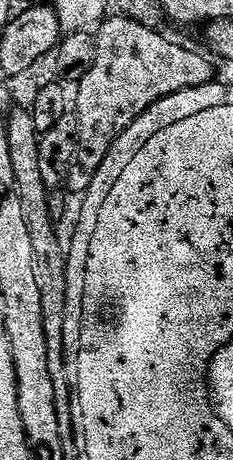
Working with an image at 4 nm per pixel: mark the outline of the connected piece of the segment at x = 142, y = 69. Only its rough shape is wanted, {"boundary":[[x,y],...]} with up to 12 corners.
{"boundary":[[128,18],[95,30],[75,86],[88,190],[154,103],[213,84],[202,54]]}

